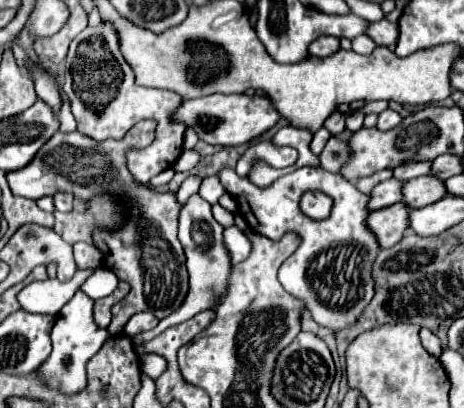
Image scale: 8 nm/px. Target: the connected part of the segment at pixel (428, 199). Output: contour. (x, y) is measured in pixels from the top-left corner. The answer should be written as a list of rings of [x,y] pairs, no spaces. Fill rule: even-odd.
[[[424,175],[424,177],[416,177],[404,183],[404,203],[410,209],[420,209],[426,205],[432,205],[436,201],[440,201],[442,197],[446,197],[446,185],[442,179],[434,177],[434,175]]]

